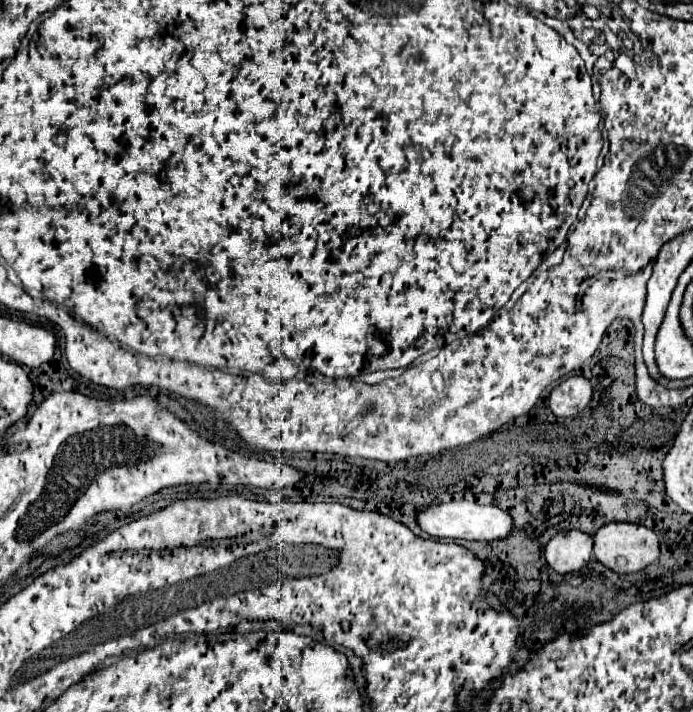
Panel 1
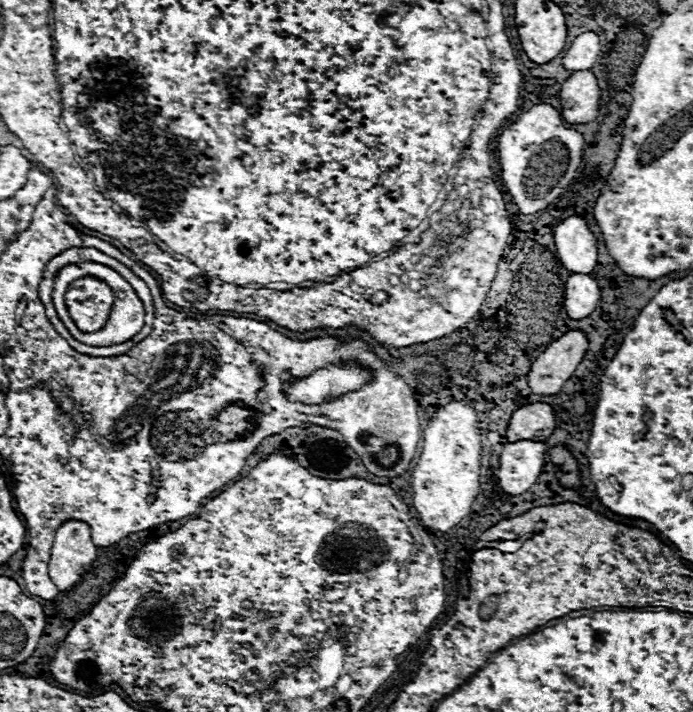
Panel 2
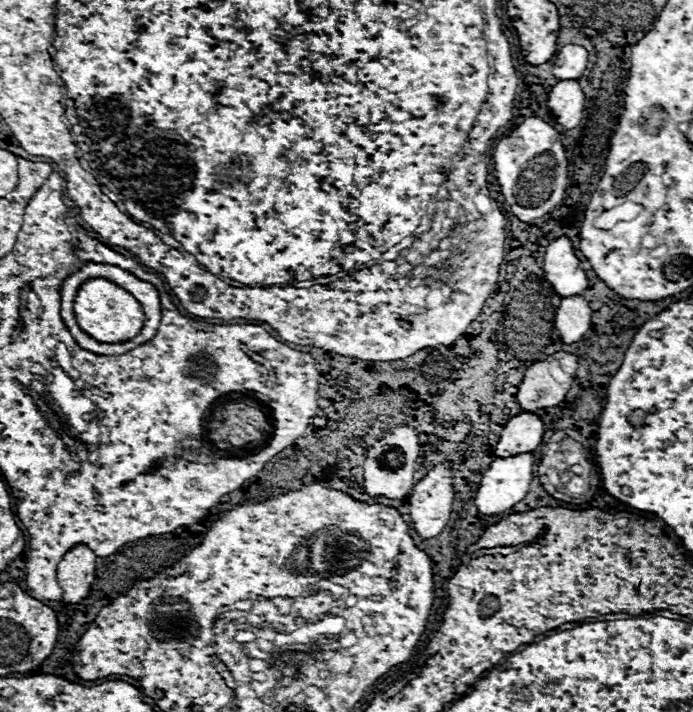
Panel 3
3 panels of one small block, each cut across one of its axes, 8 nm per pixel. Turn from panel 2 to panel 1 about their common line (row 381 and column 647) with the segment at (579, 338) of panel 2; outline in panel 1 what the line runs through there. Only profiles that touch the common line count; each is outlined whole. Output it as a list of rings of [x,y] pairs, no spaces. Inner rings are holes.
[[[612,522],[612,524],[602,526],[594,534],[594,558],[618,574],[640,572],[648,564],[656,562],[658,556],[660,556],[658,536],[646,526],[638,526],[638,524],[630,524],[630,522]]]

